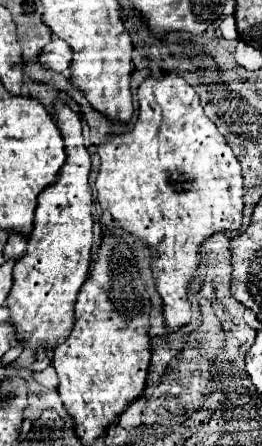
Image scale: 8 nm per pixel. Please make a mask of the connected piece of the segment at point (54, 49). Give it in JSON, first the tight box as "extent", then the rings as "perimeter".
{"extent":[40,38,72,72],"perimeter":[[[52,38],[40,52],[40,62],[46,68],[52,68],[54,72],[64,72],[70,68],[72,62],[72,48],[60,40],[60,38]]]}

